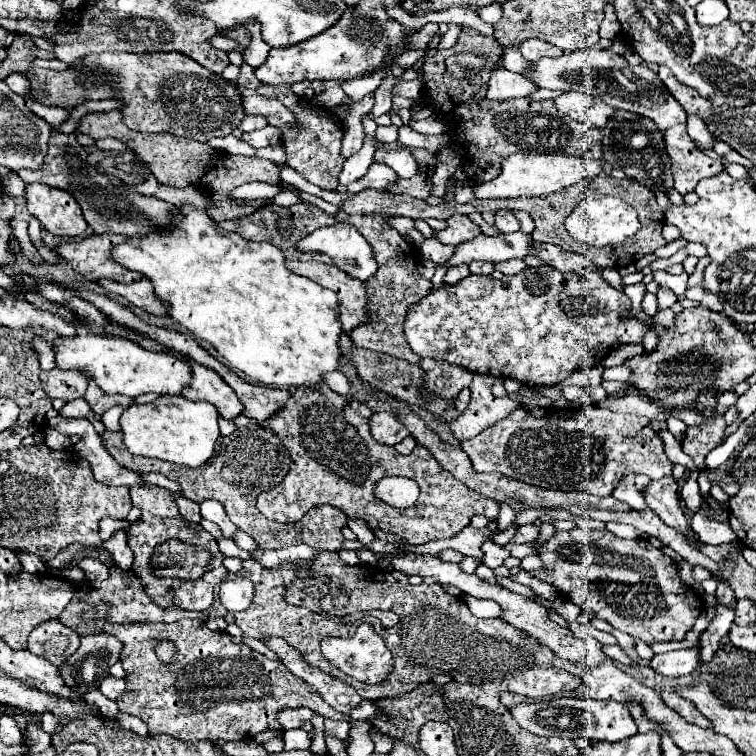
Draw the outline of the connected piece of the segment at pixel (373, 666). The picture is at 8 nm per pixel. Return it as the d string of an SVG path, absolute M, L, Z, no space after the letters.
M362 623L354 637L332 637L332 665L362 683L382 683L392 671L392 655L372 625Z

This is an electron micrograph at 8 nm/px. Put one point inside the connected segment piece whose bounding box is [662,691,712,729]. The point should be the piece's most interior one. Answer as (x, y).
(684, 708)

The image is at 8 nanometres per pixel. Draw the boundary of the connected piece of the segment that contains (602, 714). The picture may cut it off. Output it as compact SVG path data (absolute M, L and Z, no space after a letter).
M544 699L536 703L520 703L510 707L512 717L518 725L538 737L586 737L588 741L622 741L628 735L636 735L636 723L626 705L616 701L596 701L596 699Z

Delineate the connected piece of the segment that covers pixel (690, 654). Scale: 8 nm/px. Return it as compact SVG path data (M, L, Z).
M698 647L690 649L678 649L678 651L668 651L662 655L654 655L650 659L650 667L664 675L664 677L682 677L690 675L698 667Z

